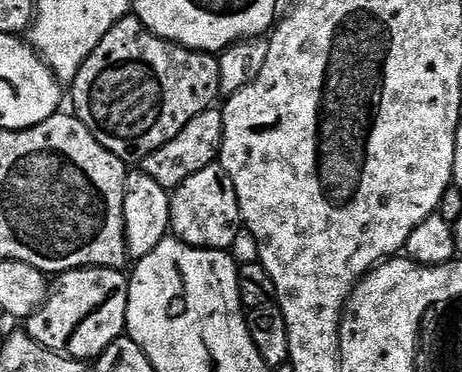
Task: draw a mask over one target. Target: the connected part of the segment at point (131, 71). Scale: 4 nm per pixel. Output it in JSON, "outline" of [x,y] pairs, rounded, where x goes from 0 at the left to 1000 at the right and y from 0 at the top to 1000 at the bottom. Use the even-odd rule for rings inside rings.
{"outline":[[[294,43],[260,51],[225,105],[216,126],[182,159],[182,169],[158,199],[158,301],[208,363],[208,374],[234,406],[242,406],[262,433],[305,438],[338,395],[355,395],[364,374],[381,374],[433,298],[465,290],[478,253],[476,164],[465,145],[422,137],[379,110],[357,110],[338,97]]]}

